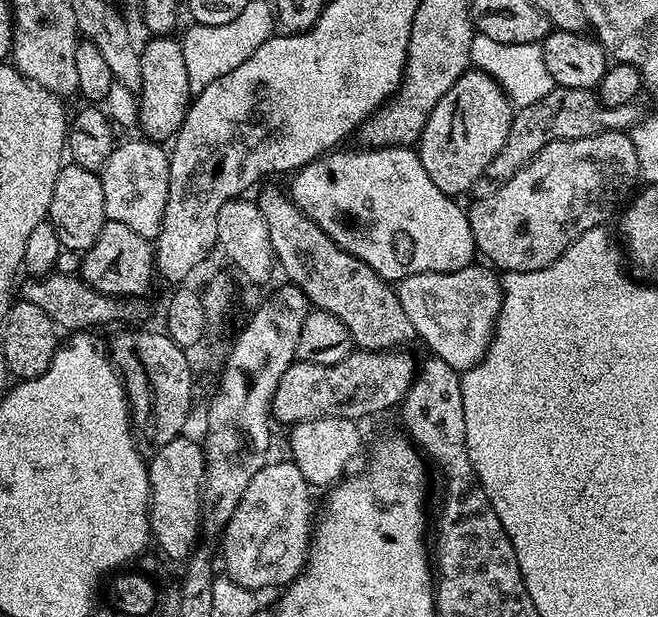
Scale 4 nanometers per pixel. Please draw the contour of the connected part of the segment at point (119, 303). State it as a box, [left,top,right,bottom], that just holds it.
[22,271,148,334]

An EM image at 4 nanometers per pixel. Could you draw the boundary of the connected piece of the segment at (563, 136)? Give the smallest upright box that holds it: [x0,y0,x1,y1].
[471,87,642,200]

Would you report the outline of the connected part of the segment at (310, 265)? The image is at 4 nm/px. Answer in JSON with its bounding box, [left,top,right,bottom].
[258,188,417,351]

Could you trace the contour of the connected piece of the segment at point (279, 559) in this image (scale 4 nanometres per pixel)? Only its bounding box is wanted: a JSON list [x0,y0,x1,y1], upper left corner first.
[222,459,314,590]

